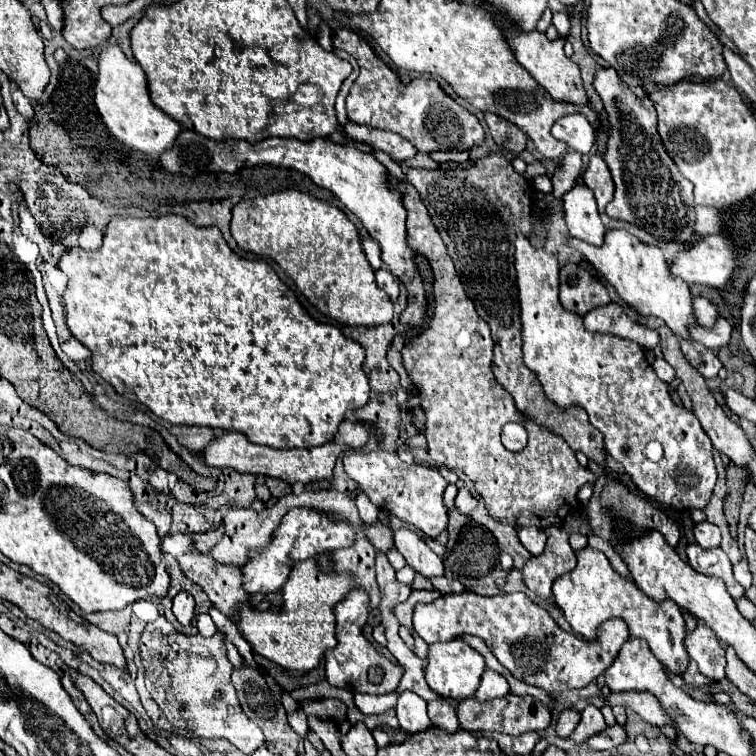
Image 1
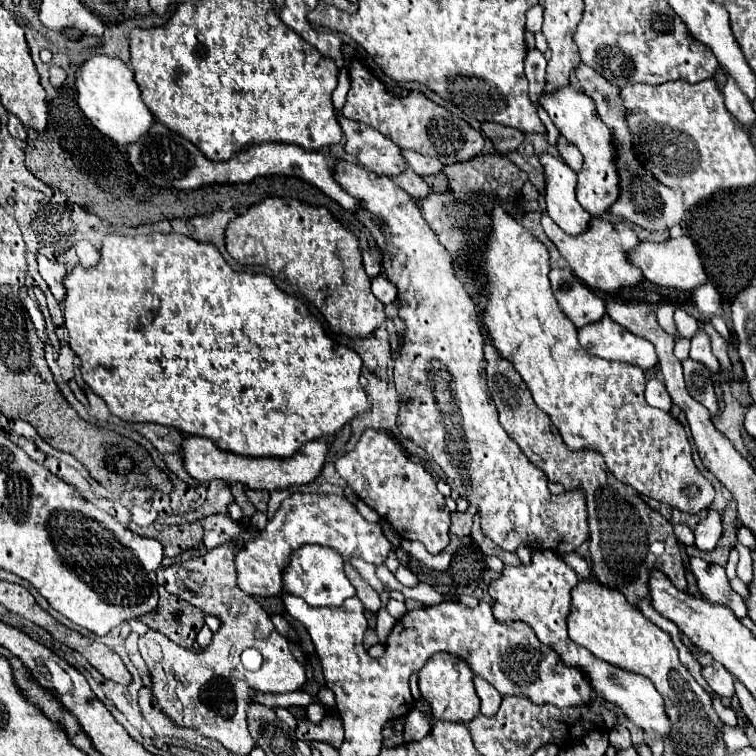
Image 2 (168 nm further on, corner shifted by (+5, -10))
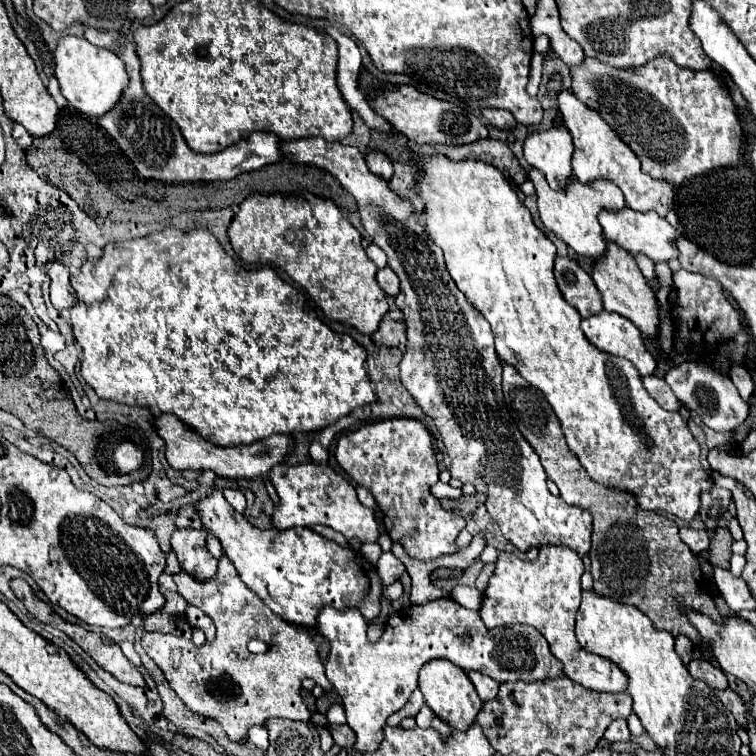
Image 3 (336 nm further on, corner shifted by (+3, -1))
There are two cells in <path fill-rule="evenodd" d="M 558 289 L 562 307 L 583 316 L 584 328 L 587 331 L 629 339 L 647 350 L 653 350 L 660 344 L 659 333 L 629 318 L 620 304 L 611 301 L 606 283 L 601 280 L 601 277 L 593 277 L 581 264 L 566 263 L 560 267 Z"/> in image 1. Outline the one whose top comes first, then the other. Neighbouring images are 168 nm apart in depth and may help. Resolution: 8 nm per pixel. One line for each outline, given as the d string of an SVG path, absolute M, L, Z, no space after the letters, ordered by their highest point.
M566 263L560 267L558 289L562 307L579 316L612 303L606 283L599 276L593 277L581 264Z
M610 303L602 307L590 309L583 316L584 328L591 333L599 333L629 339L642 347L653 350L660 344L660 335L657 331L641 326L626 315L623 307L617 303Z

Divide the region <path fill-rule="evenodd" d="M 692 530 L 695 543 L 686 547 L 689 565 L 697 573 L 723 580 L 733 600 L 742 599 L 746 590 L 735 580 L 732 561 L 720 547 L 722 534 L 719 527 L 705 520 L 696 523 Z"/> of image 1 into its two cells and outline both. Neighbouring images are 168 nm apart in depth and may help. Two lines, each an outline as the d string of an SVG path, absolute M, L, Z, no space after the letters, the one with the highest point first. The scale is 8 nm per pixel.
M702 521L702 523L696 523L694 528L695 542L703 549L714 549L720 546L722 541L721 530L717 525L708 521Z
M695 542L689 544L686 550L689 565L697 573L708 575L709 577L718 577L723 580L733 600L740 600L744 597L746 590L735 580L732 561L720 546L714 549L703 549Z

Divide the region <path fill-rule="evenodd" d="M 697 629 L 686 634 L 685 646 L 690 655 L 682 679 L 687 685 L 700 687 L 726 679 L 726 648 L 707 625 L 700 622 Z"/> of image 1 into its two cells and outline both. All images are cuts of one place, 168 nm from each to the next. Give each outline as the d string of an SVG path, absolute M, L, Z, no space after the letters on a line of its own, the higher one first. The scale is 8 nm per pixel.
M700 622L697 629L686 634L685 646L690 659L697 664L699 671L710 679L726 679L726 648L707 625Z
M690 659L689 661L690 662L687 666L687 671L685 671L685 673L682 675L682 679L687 685L700 687L705 684L712 684L715 682L715 680L705 677L705 675L699 671L698 666L693 659Z

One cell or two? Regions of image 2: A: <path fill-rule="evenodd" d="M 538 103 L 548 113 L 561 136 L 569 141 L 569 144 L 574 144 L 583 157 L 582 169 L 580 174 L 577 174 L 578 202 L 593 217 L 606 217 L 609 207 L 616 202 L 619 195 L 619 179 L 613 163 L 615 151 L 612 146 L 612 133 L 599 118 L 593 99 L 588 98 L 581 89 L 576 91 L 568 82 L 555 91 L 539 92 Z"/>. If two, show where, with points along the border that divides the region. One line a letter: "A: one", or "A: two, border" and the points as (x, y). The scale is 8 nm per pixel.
A: one

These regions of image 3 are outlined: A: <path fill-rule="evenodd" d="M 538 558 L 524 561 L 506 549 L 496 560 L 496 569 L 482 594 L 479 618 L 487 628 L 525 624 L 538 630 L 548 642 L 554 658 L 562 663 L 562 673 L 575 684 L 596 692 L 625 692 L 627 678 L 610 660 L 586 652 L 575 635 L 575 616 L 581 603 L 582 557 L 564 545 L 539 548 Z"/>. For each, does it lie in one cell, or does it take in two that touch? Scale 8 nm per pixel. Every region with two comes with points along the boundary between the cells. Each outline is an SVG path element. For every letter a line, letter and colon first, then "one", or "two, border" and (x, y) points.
A: one

